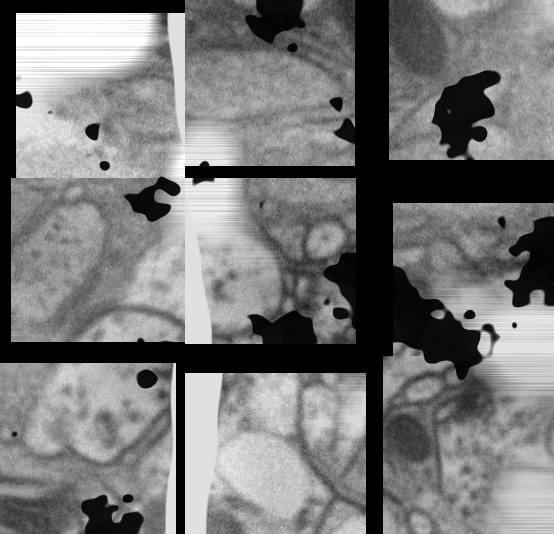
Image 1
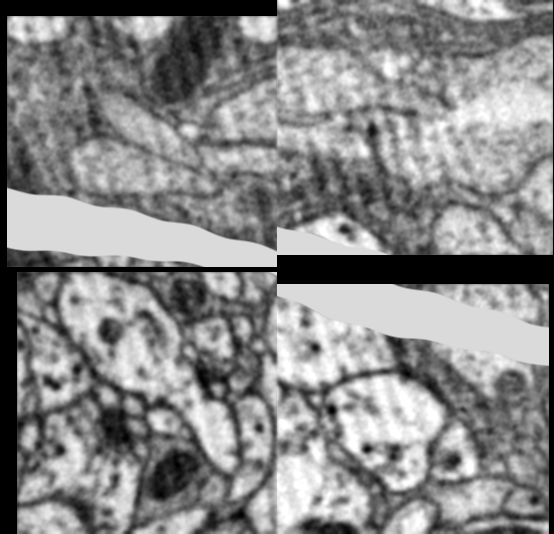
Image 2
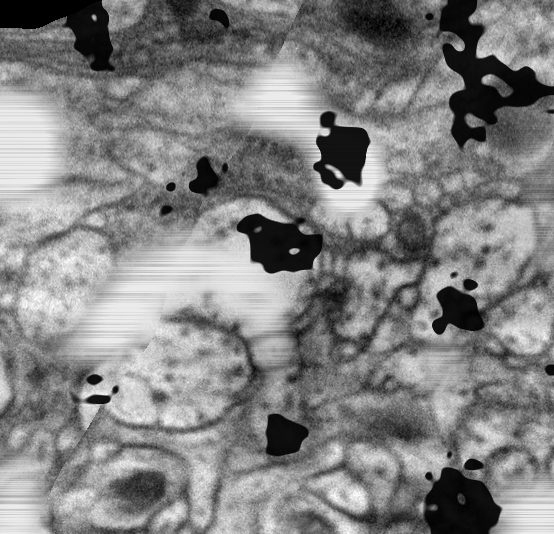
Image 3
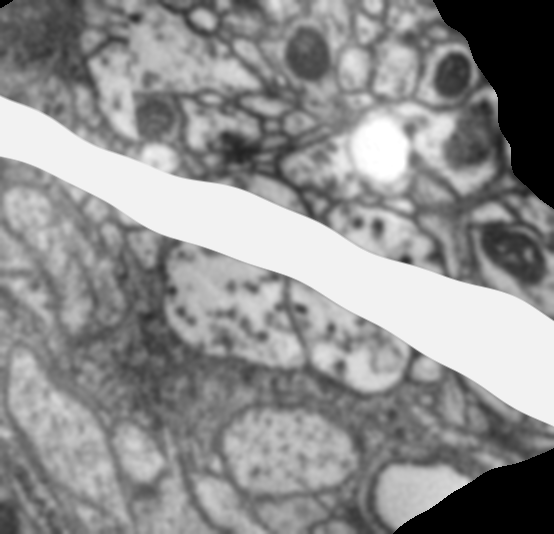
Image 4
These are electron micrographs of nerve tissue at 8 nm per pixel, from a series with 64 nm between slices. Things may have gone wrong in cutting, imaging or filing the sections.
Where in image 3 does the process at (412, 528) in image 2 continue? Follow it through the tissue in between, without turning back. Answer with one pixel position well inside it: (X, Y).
(163, 526)

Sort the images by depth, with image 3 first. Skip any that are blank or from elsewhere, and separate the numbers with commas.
3, 4, 1, 2

